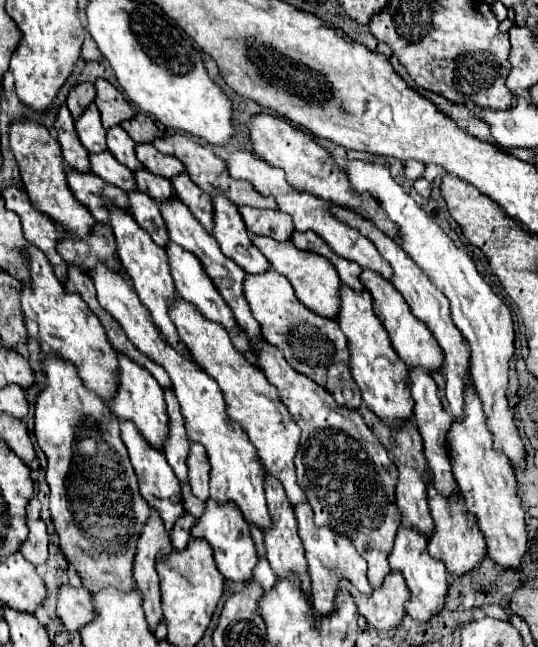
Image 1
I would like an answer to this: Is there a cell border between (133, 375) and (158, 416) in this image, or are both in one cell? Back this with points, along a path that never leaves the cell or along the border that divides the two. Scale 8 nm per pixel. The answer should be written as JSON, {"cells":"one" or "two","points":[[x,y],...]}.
{"cells":"one","points":[[141,402],[158,411]]}

